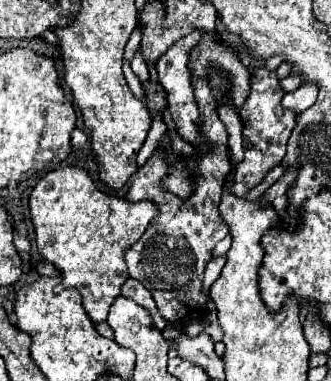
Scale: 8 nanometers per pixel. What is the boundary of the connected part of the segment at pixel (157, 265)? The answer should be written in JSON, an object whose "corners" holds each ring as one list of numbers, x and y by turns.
{"corners":[[225,127,219,129,203,129,201,131,207,141,215,143,213,155,203,155,195,161,185,159,187,167,193,171,195,193,189,201,173,197,171,193,161,191,161,179,167,175,167,163,157,153,153,155,145,167,141,167,131,177,131,187,125,195,127,201,155,201,159,207,159,215,147,227,147,233,125,253,125,261,129,265,129,275,143,283,145,289,153,295,159,313,165,321,177,327,187,327,193,319,199,319,197,313,207,313,207,295,203,291,203,271,211,259,213,247,229,233,227,223,223,223,219,215,219,201,223,195,223,179,229,173,231,165,227,163,227,133]]}

